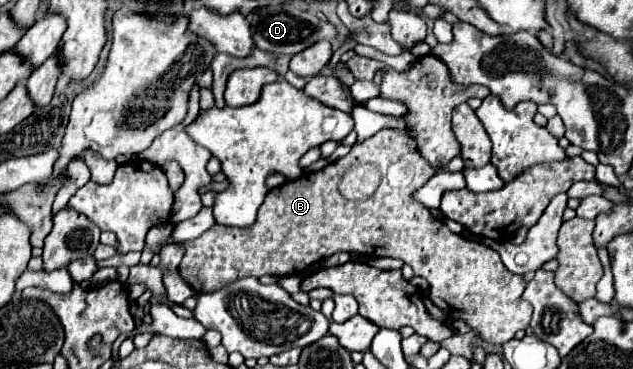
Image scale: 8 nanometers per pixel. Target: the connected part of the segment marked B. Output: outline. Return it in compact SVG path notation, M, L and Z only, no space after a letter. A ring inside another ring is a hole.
M383 129L369 137L367 141L361 141L359 145L351 147L351 153L345 157L329 163L325 169L315 171L315 173L305 173L305 177L299 177L295 181L287 181L281 187L275 187L267 193L263 205L259 207L257 221L251 227L223 227L223 225L213 225L207 233L197 237L195 241L185 241L185 255L179 263L179 275L185 283L189 283L197 293L213 291L219 289L235 279L241 277L263 277L263 275L275 275L275 277L287 277L301 273L309 265L327 259L335 253L359 253L365 255L367 245L369 245L369 255L375 255L379 251L379 257L397 257L403 259L407 265L413 267L415 275L427 279L429 283L429 297L431 301L445 311L447 317L461 319L465 321L473 331L481 333L481 337L489 343L507 343L509 339L515 337L517 331L523 331L529 327L531 321L531 303L525 301L521 295L527 287L527 281L521 275L513 275L507 271L507 267L501 263L499 253L489 249L483 243L477 241L467 241L461 235L451 233L439 219L431 215L431 211L421 205L419 201L413 199L413 193L423 187L433 175L439 171L461 171L463 169L463 159L457 155L447 163L447 167L431 167L429 161L425 161L419 151L415 141L411 137L393 131L393 129ZM361 163L375 163L381 181L379 189L375 191L373 197L369 197L369 215L365 211L363 201L349 201L345 199L339 191L339 179L341 175Z

